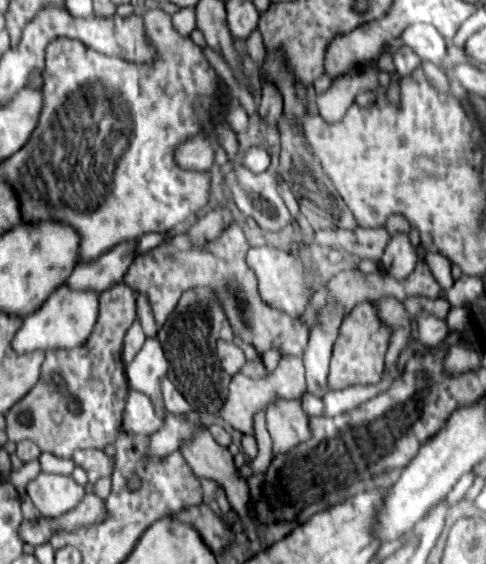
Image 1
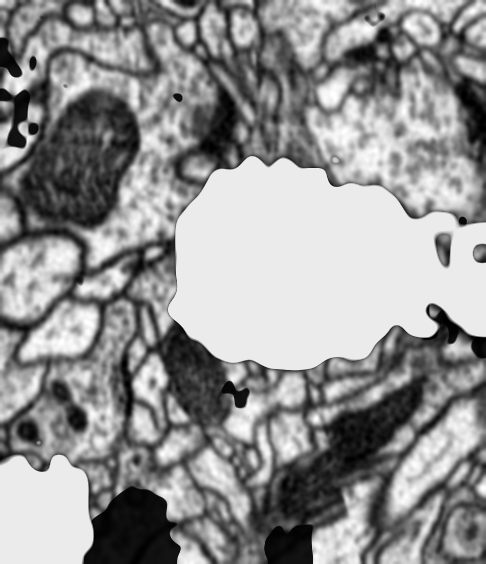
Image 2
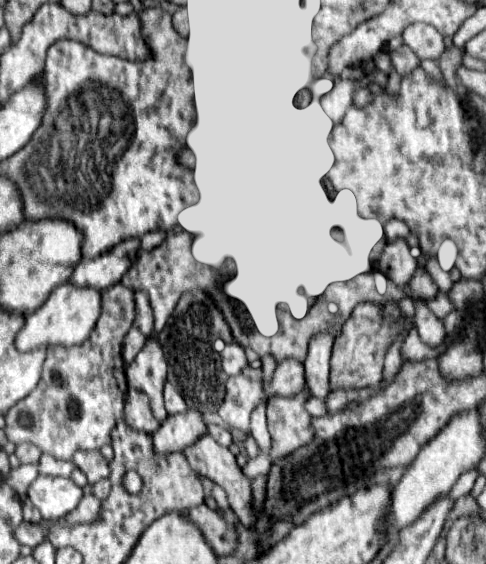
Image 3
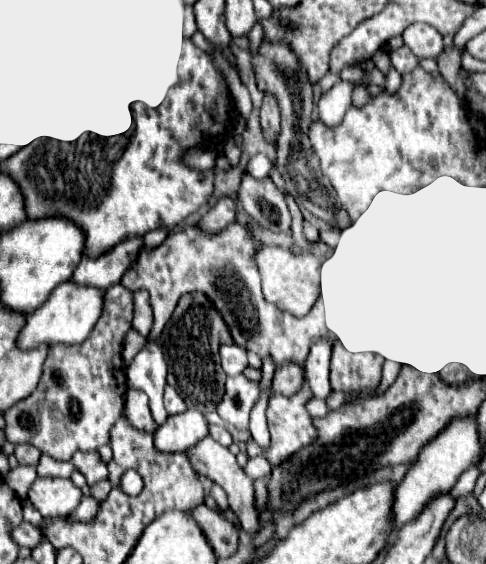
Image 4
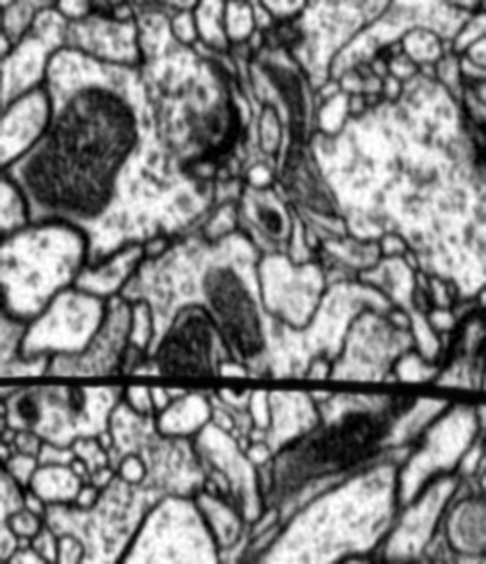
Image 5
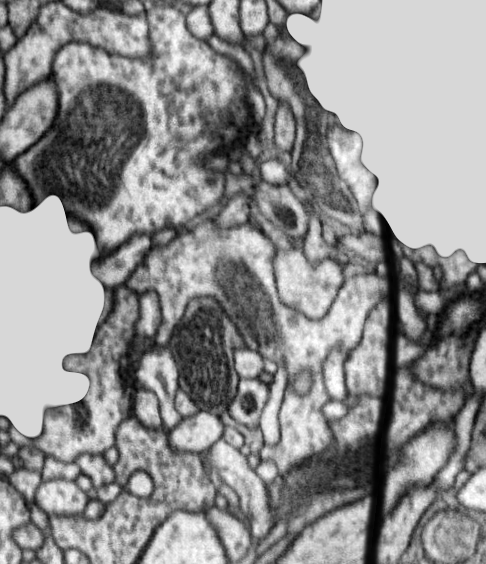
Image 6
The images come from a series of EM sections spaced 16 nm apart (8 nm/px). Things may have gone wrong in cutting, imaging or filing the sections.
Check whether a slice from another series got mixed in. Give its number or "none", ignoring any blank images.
none

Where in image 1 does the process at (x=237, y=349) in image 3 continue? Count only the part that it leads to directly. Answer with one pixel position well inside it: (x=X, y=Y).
(x=233, y=358)

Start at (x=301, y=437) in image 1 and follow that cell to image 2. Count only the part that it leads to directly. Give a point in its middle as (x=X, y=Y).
(x=290, y=435)

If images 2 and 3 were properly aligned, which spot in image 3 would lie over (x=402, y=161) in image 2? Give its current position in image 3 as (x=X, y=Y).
(x=404, y=173)

